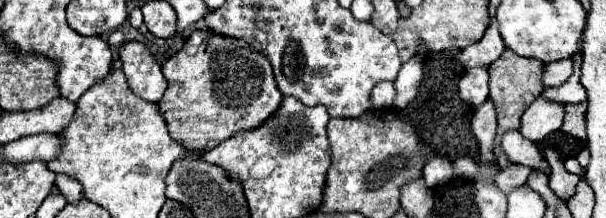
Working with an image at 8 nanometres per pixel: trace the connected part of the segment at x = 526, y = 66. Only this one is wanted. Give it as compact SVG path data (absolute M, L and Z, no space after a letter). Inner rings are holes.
M505 50L491 66L489 66L489 98L495 104L497 110L497 148L495 152L499 154L499 166L507 168L509 160L503 154L499 142L501 142L501 134L505 130L519 130L521 124L521 116L527 110L527 106L541 94L543 84L541 84L541 70L543 70L543 62L535 60L535 58L521 58L517 56L513 50Z

